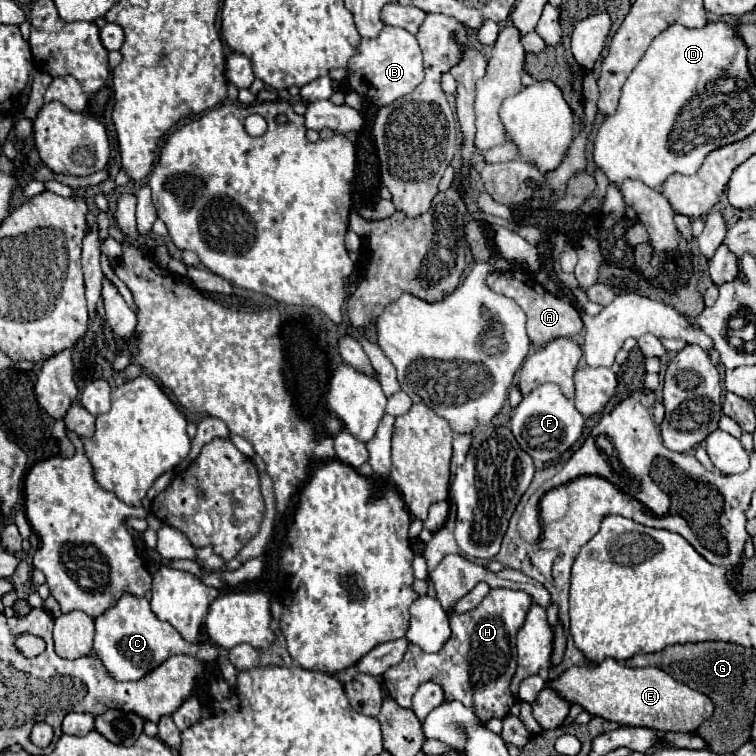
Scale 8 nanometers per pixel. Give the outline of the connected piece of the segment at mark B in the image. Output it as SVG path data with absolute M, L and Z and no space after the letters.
M384 26L376 38L362 38L360 46L356 48L356 54L348 60L346 70L348 70L348 78L344 82L346 92L360 94L362 80L368 86L366 98L378 108L388 106L396 98L410 94L424 80L422 52L418 48L416 36L396 26Z

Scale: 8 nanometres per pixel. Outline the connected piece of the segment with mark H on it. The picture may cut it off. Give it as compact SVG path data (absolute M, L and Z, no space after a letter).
M494 588L474 610L464 614L452 612L452 636L440 652L426 654L416 644L410 644L402 662L384 672L384 684L392 698L402 708L412 708L412 696L418 686L432 680L444 690L444 702L458 700L464 706L472 706L480 722L504 718L514 704L510 680L516 672L516 632L524 624L530 604L532 598L520 590Z

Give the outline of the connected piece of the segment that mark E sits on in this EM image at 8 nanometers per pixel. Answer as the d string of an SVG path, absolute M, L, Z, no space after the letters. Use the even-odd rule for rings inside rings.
M606 658L602 664L568 668L550 686L568 702L580 704L592 716L600 716L622 726L644 726L658 732L696 732L698 726L714 712L712 700L674 680L660 668L630 668Z

